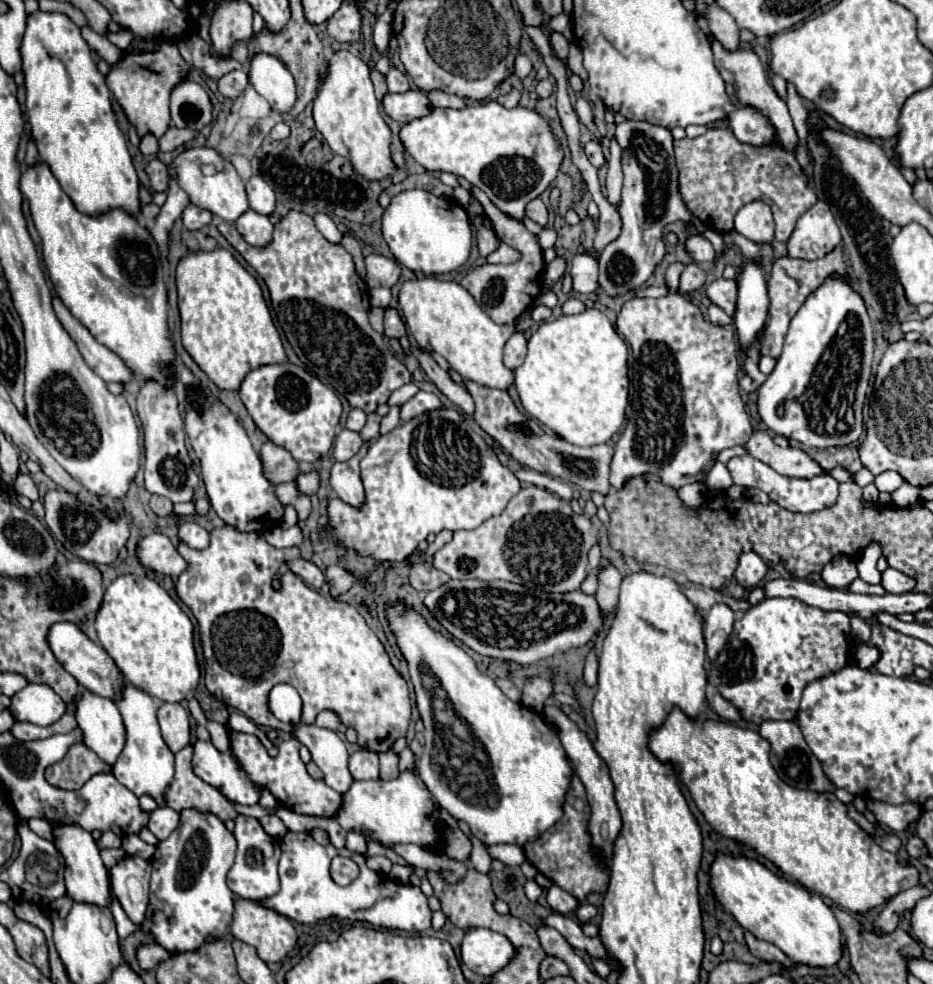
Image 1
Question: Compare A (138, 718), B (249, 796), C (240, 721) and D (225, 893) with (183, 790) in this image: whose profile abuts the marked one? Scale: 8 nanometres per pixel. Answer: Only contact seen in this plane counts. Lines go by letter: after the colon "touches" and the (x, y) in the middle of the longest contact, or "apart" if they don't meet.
A: touches (172, 779)
B: touches (204, 780)
C: apart
D: touches (204, 809)

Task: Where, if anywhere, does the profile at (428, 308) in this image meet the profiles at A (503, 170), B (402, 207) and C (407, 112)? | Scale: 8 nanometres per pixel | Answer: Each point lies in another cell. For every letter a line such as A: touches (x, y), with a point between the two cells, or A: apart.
A: apart
B: touches (430, 275)
C: apart

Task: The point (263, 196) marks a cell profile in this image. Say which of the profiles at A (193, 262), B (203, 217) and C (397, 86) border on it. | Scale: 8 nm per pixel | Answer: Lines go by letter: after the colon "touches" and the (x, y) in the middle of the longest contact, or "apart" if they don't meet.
A: apart
B: apart
C: apart

